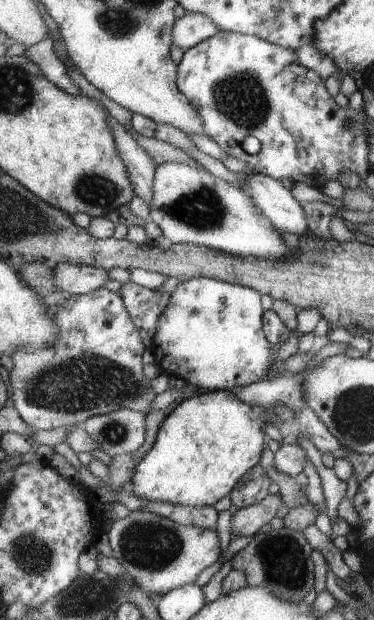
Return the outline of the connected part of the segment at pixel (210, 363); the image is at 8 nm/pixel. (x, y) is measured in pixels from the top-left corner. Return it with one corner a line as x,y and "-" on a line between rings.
209,277
180,282
173,290
169,306
157,324
152,342
156,365
169,377
181,378
186,383
199,386
203,391
234,391
277,376
279,363
273,360
276,347
268,341
264,331
266,310
261,304
261,298
263,296
259,291

